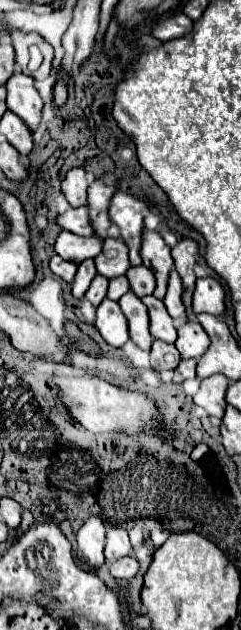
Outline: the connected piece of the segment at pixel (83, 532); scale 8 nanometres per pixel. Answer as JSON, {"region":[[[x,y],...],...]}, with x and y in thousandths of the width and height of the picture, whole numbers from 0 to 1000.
{"region":[[[378,817],[353,833],[320,843],[320,884],[378,897],[378,900],[419,900],[436,884],[427,884],[427,868],[436,868],[436,830],[411,817]]]}

